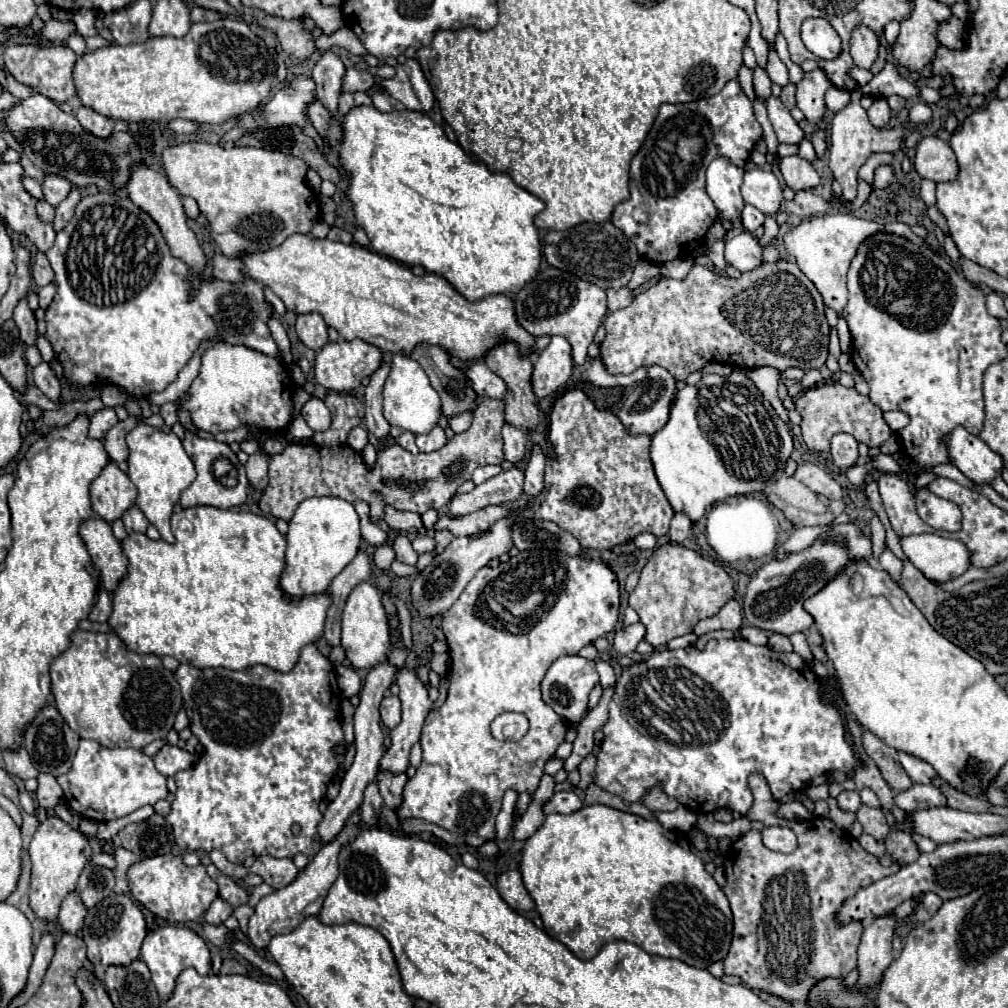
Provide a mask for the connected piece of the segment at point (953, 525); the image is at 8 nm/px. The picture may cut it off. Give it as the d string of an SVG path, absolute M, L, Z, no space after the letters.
M917 488L915 496L917 496L917 514L929 526L947 532L955 532L961 528L962 514L955 503L935 496L927 488Z

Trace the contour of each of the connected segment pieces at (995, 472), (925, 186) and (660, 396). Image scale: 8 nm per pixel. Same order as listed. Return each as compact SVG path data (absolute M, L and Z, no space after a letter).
M963 426L947 436L951 464L957 466L967 478L981 484L991 484L1003 472L1001 454L993 452L979 436L969 434Z
M923 180L923 184L921 184L921 198L927 206L935 206L935 186L937 184L931 180Z
M653 364L653 366L647 368L647 378L643 380L643 384L639 384L629 394L625 404L617 410L617 416L623 420L623 424L625 424L625 428L629 432L655 434L667 424L669 410L671 410L671 404L675 400L675 394L677 394L677 380L675 380L675 376L669 370L665 370L663 366Z

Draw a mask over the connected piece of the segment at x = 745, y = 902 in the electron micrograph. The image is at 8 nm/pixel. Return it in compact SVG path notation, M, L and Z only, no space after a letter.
M759 774L749 776L749 786L753 792L752 807L745 815L753 821L760 821L765 826L782 826L791 828L797 836L797 850L791 854L779 854L763 846L761 832L751 830L737 838L729 850L737 850L725 862L725 888L733 910L733 942L729 954L725 956L725 974L739 976L743 984L755 990L765 990L785 1002L807 1002L809 990L823 978L845 978L857 964L857 944L863 932L863 924L859 920L851 920L849 924L837 922L837 912L845 900L857 894L859 888L869 886L885 876L891 876L903 868L903 864L895 862L885 868L879 860L861 848L861 844L847 832L837 828L829 818L811 818L811 820L783 820L777 818L780 802L775 800L767 782Z

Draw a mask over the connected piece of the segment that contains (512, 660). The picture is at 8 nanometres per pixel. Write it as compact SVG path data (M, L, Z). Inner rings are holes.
M525 550L525 552L519 552L517 556L509 558L509 562L505 564L499 564L497 568L481 568L475 578L467 584L467 588L463 590L463 594L459 596L459 600L453 604L453 608L443 616L443 632L445 632L445 638L447 638L447 644L449 644L449 656L451 656L451 666L449 666L449 694L447 694L447 700L443 702L443 706L439 710L431 710L427 720L425 720L425 726L423 726L423 732L421 732L421 748L423 748L423 762L417 770L417 774L407 782L405 790L403 790L403 804L399 806L397 810L397 816L399 816L399 822L401 822L401 828L405 834L421 834L423 830L435 834L437 838L445 840L447 844L467 844L471 848L477 848L481 846L483 842L487 840L493 840L495 838L495 816L501 808L501 800L503 800L503 794L505 790L515 790L515 792L527 792L527 794L533 794L539 786L539 780L543 776L543 766L545 762L555 754L555 748L565 740L565 732L567 732L567 722L557 716L551 708L547 708L547 704L543 704L541 700L541 690L539 690L539 684L541 684L541 678L545 676L547 668L559 658L559 656L567 656L567 654L577 654L583 646L591 644L593 640L605 636L607 632L613 632L615 626L617 626L617 616L619 616L619 582L617 582L617 576L615 572L609 568L607 562L603 562L601 558L583 558L583 556L567 556L565 552L559 552L559 550ZM503 712L521 712L529 718L529 732L517 740L517 742L509 742L509 740L495 740L491 736L491 722L503 714Z

